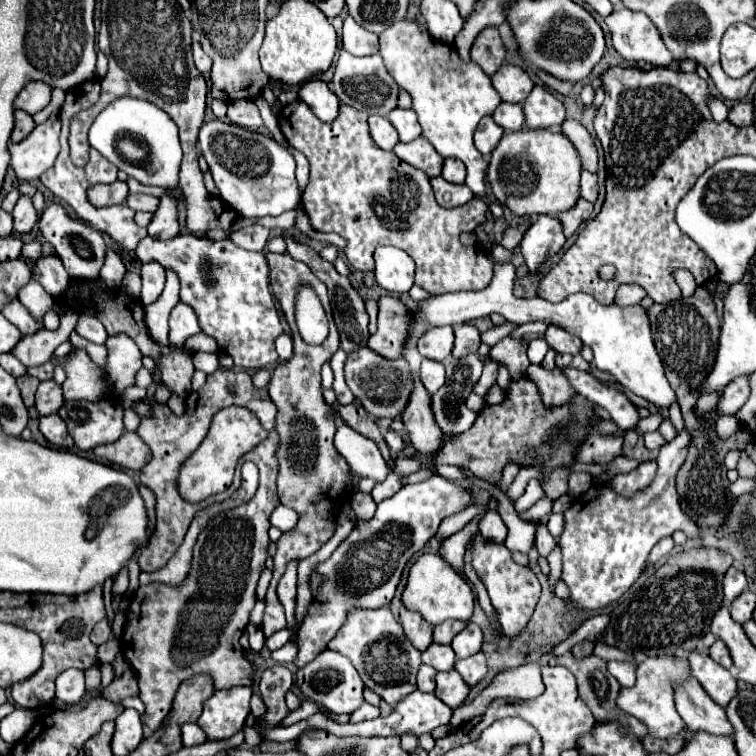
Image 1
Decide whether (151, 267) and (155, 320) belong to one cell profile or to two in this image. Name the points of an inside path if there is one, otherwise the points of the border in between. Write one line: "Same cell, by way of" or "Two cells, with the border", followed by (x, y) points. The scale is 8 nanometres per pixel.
Two cells, with the border (143, 305), (153, 304), (162, 295), (166, 283), (166, 271)

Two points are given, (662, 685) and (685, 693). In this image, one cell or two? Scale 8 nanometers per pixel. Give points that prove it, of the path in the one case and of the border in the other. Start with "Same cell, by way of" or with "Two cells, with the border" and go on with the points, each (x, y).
Two cells, with the border (687, 729), (685, 723), (680, 722), (680, 717), (675, 707), (673, 695), (675, 690), (673, 685), (676, 682), (684, 681), (685, 677), (690, 674)

